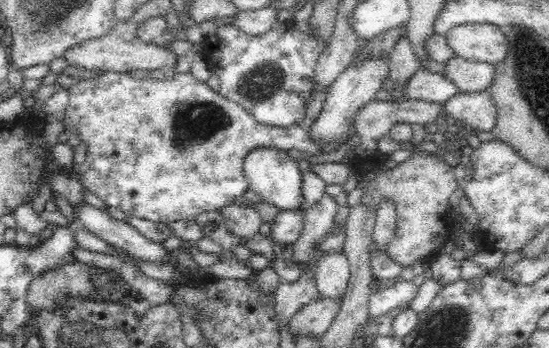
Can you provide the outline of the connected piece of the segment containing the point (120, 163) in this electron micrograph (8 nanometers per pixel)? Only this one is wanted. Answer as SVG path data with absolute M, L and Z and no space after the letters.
M190 71L188 73L177 73L172 77L163 79L153 77L135 78L132 73L128 72L102 72L95 77L78 79L78 82L70 86L67 91L68 104L64 111L60 113L62 114L62 132L68 136L75 135L80 143L86 147L85 160L80 167L81 185L100 198L107 208L116 207L125 214L148 221L172 223L172 221L194 220L202 212L219 211L231 205L236 199L244 198L245 193L249 190L249 185L244 177L242 161L244 161L244 156L252 149L276 148L285 152L289 149L298 149L304 153L310 153L310 155L317 155L329 149L328 145L314 142L303 125L278 127L258 123L254 116L251 116L238 102L222 97L222 94L210 88L206 81L197 80Z

